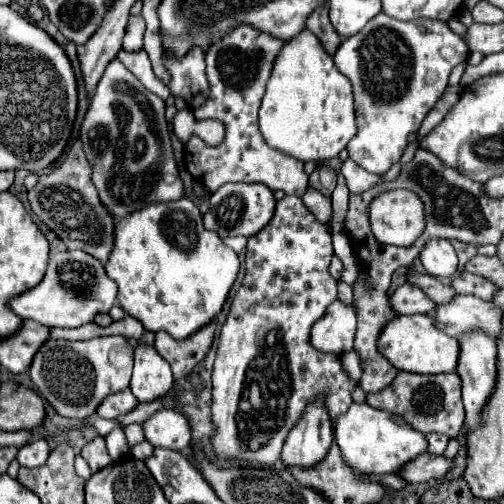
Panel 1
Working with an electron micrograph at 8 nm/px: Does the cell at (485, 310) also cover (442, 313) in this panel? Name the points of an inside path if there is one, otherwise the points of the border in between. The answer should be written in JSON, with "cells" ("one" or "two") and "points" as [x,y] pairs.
{"cells":"one","points":[[463,315]]}

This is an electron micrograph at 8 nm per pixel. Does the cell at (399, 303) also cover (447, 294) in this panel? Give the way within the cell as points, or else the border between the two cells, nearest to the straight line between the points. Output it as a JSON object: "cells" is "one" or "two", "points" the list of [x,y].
{"cells":"two","points":[[407,282],[411,285],[419,286],[419,289],[436,304]]}

